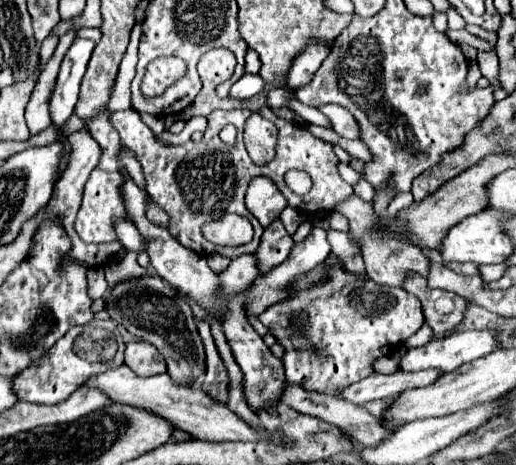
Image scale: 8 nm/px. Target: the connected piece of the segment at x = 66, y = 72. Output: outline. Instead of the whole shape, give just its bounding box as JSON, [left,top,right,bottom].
[49,39,95,127]

